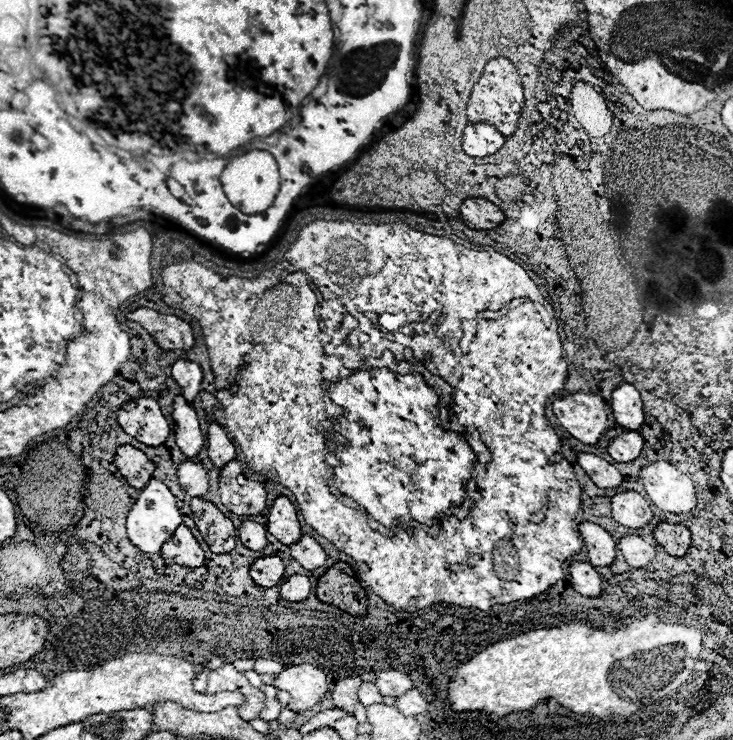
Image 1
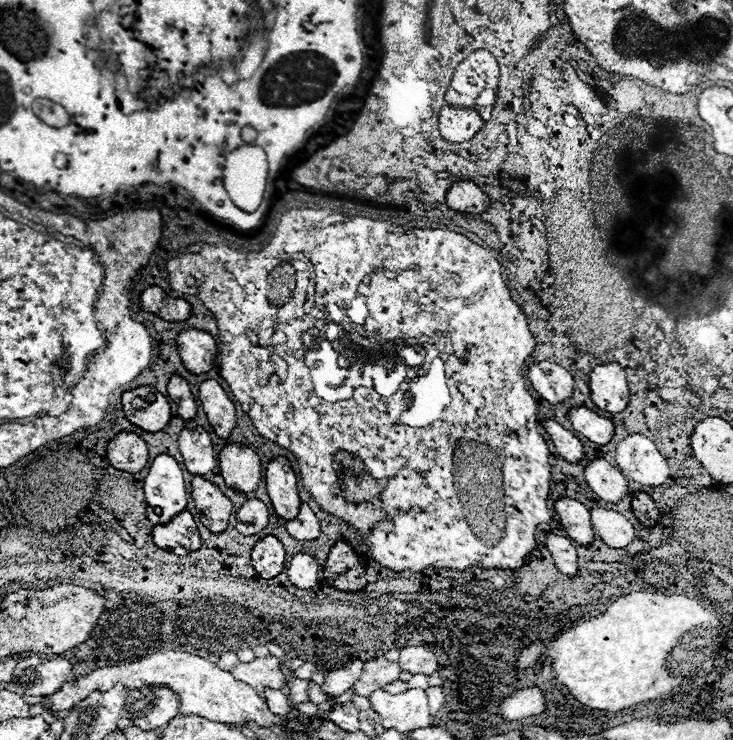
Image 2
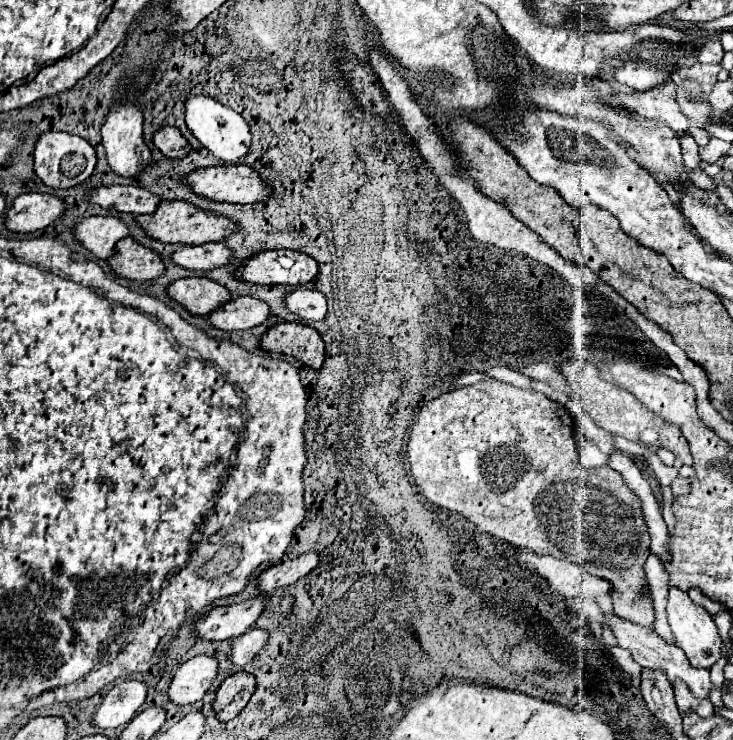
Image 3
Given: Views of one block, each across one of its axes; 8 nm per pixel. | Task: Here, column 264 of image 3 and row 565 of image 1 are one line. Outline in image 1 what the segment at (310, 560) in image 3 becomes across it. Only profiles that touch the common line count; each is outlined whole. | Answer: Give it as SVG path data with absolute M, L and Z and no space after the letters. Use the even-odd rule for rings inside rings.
M590 562L570 564L570 584L582 596L598 596L602 590L602 580Z

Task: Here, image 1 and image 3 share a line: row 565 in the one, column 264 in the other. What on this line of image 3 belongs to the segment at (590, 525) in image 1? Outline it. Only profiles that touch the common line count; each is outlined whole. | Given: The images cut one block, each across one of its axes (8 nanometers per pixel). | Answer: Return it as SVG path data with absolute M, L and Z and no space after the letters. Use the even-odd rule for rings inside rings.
M258 594L250 600L212 608L196 624L196 634L204 640L228 640L244 634L264 612L270 594Z

